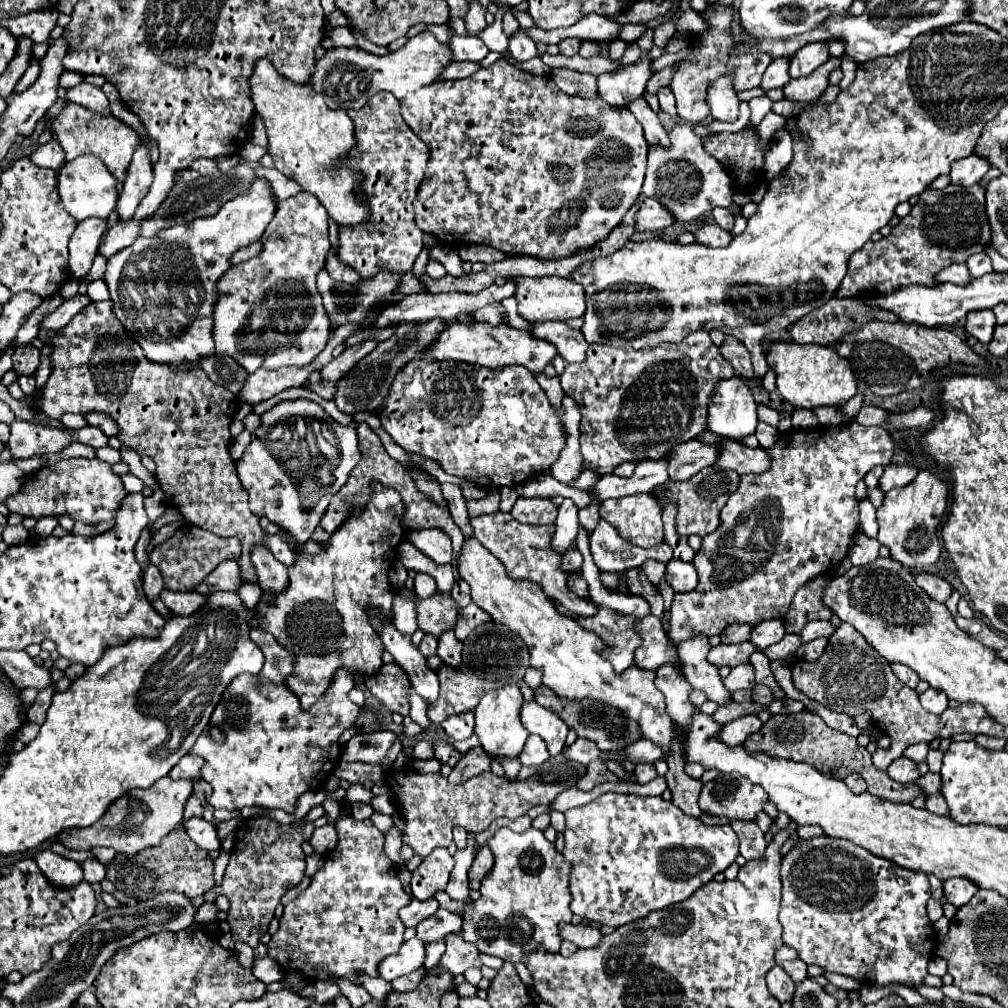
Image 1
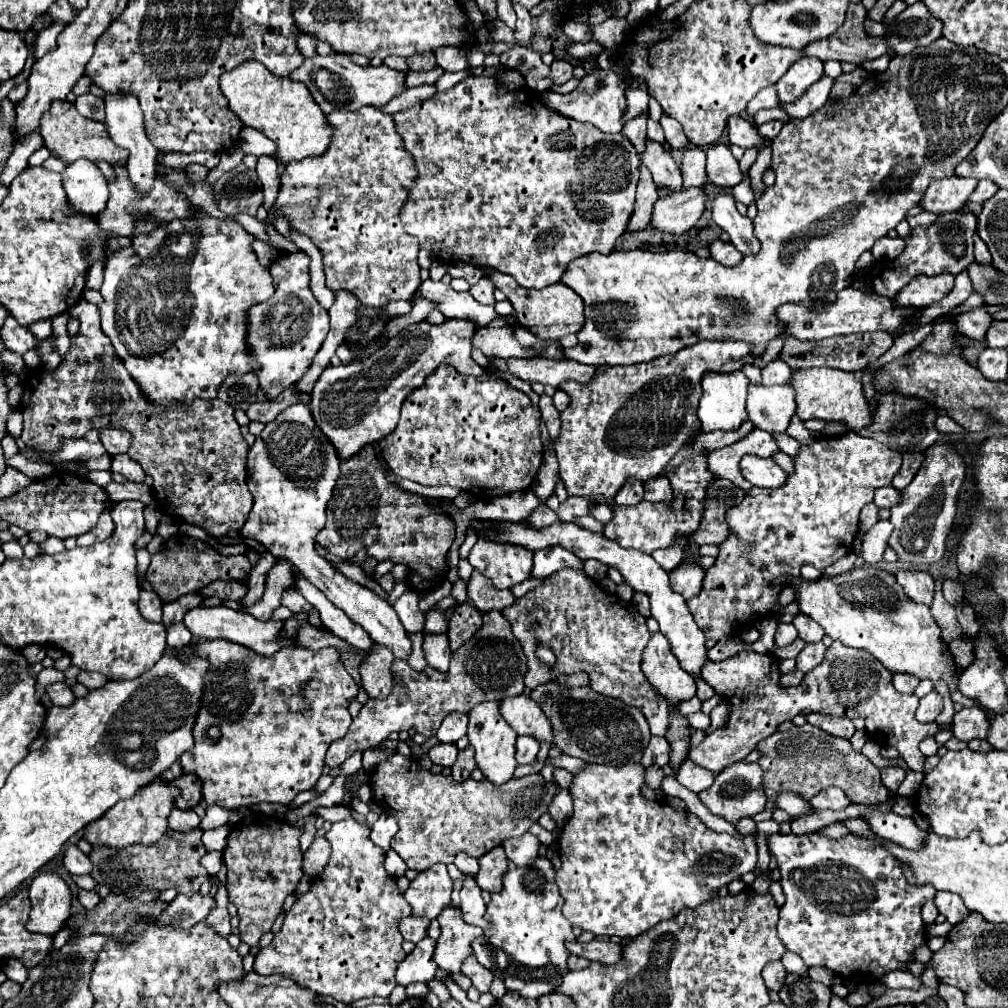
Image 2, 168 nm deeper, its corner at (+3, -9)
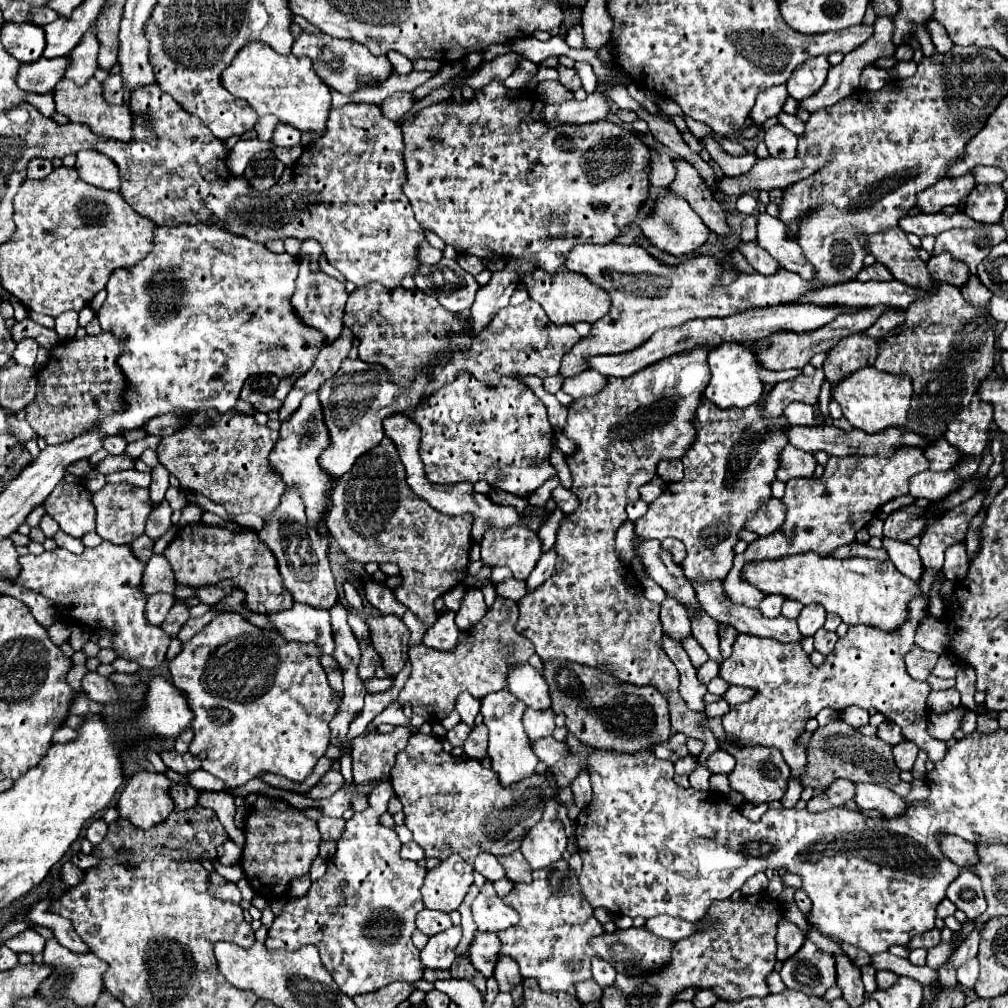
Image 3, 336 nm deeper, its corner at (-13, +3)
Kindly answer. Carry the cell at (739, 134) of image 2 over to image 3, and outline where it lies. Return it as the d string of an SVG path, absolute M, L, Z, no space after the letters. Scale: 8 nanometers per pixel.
M782 125L770 127L764 133L764 143L766 143L766 147L768 147L772 157L778 157L778 159L796 157L798 137L792 131L788 131L786 127L782 127Z

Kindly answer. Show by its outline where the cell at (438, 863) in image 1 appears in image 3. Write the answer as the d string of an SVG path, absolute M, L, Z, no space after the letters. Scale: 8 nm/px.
M450 855L436 869L428 871L422 885L422 899L428 909L452 913L460 907L470 885L474 883L474 869L460 855Z

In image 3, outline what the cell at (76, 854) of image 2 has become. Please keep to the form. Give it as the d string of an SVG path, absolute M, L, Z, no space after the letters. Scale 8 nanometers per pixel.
M96 819L96 821L90 823L90 827L88 827L88 831L86 831L86 839L88 839L90 843L98 845L98 843L104 839L106 831L108 831L106 821L104 821L104 819Z

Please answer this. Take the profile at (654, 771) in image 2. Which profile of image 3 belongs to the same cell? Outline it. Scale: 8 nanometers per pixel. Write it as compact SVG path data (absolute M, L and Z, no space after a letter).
M688 755L688 757L684 757L684 759L678 759L678 761L674 763L674 767L676 767L676 773L678 773L678 775L690 775L690 773L696 769L696 759L694 759L692 755Z

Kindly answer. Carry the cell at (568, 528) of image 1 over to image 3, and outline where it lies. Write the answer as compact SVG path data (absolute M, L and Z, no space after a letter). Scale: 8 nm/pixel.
M556 549L544 553L538 561L538 565L534 567L534 571L530 573L530 577L526 579L526 589L528 593L534 591L536 587L540 587L552 573L554 573L554 563L556 563Z

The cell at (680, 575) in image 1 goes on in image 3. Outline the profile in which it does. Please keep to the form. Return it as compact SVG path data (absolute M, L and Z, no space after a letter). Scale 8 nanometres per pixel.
M702 399L702 403L696 409L692 425L698 425L696 439L684 453L682 481L666 485L662 495L654 503L650 503L648 513L634 523L634 529L644 539L652 537L680 539L686 545L686 559L682 567L688 579L698 581L724 579L732 569L734 547L740 541L738 533L744 529L746 521L752 519L752 515L756 515L756 511L764 507L768 499L772 499L770 485L776 479L780 451L788 445L784 427L790 427L790 423L784 419L784 415L776 419L776 423L764 423L764 419L760 419L760 403L756 403L756 407L746 407L744 411L736 411L736 407L732 407L732 411L720 411L720 407L708 403L708 399Z

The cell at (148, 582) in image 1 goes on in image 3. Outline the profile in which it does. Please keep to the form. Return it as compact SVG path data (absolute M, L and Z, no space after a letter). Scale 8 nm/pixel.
M154 593L148 597L146 603L146 611L144 615L148 615L150 623L160 625L164 621L164 617L168 615L168 609L174 605L174 595L166 595L166 593Z

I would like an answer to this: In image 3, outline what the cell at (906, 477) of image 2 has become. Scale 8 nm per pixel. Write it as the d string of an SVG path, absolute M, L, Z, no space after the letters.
M944 437L930 443L924 449L924 453L930 461L932 471L948 471L948 469L956 467L956 459L960 459L960 455L956 455L956 447L948 445L948 441Z

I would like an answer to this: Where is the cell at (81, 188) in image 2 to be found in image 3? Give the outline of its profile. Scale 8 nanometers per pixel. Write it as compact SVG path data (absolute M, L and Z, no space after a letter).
M80 151L76 155L76 171L82 181L102 187L102 189L120 189L120 177L118 177L118 167L116 163L98 153L98 151Z

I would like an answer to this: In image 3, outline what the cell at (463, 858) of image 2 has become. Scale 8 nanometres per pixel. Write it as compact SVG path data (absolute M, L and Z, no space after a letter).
M480 853L474 859L474 871L478 871L480 875L484 875L488 881L498 881L504 877L504 867L498 863L498 859L490 853Z

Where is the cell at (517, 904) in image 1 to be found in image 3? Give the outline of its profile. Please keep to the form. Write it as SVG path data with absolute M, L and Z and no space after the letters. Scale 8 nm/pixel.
M564 859L552 863L546 869L536 869L532 877L534 877L532 885L514 885L514 889L504 897L504 903L514 907L520 913L520 923L498 933L498 939L502 943L500 951L502 955L508 955L518 963L522 977L534 977L542 991L548 991L548 993L564 991L576 997L576 983L592 979L590 961L594 957L594 951L590 947L590 939L596 935L602 935L604 929L594 917L592 905L586 903L578 877L570 871Z

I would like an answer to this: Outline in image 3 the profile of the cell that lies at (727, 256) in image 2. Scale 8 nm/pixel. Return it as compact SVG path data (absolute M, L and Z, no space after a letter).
M740 243L740 253L748 259L748 263L762 275L776 275L776 271L780 271L780 265L776 263L776 259L772 259L772 255L768 255L768 251L764 251L762 247L758 247L758 243Z

